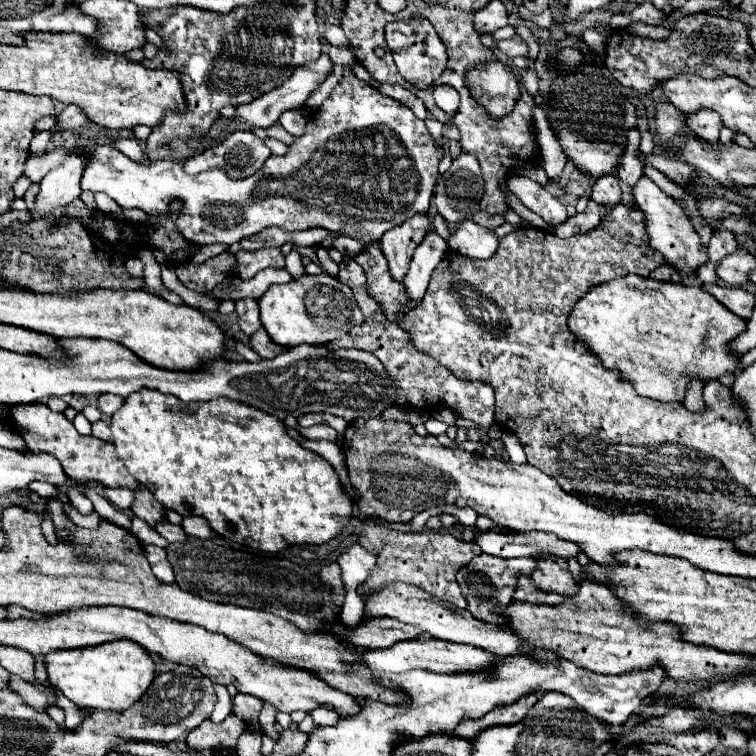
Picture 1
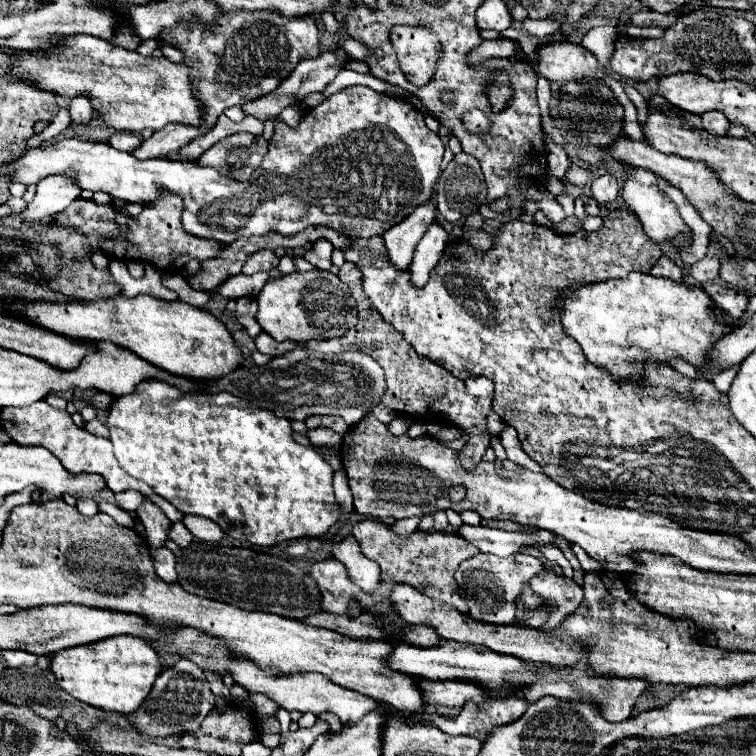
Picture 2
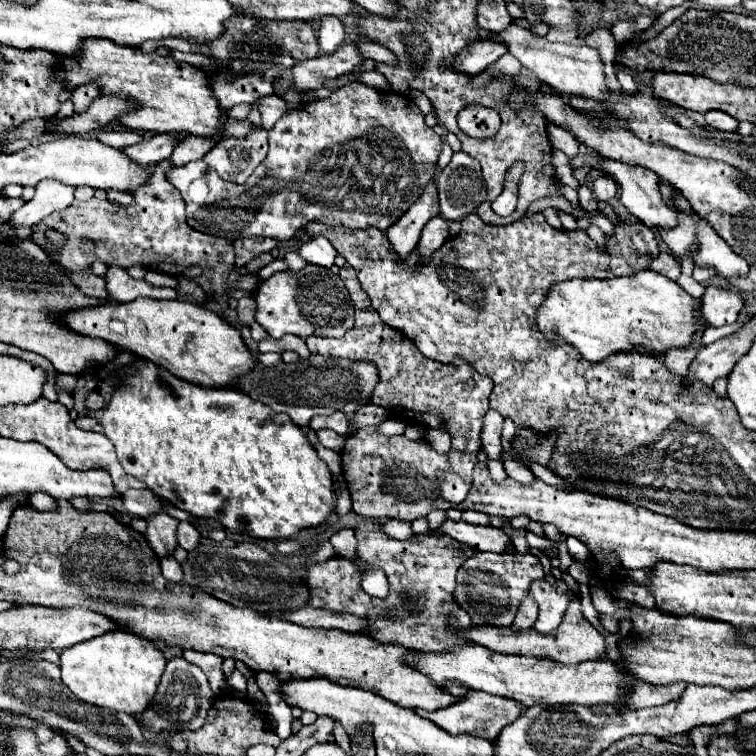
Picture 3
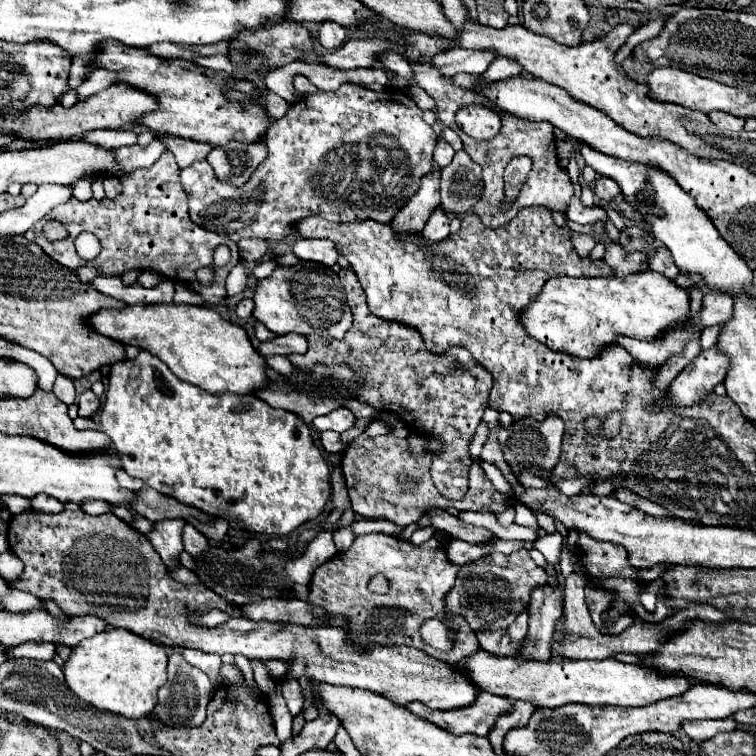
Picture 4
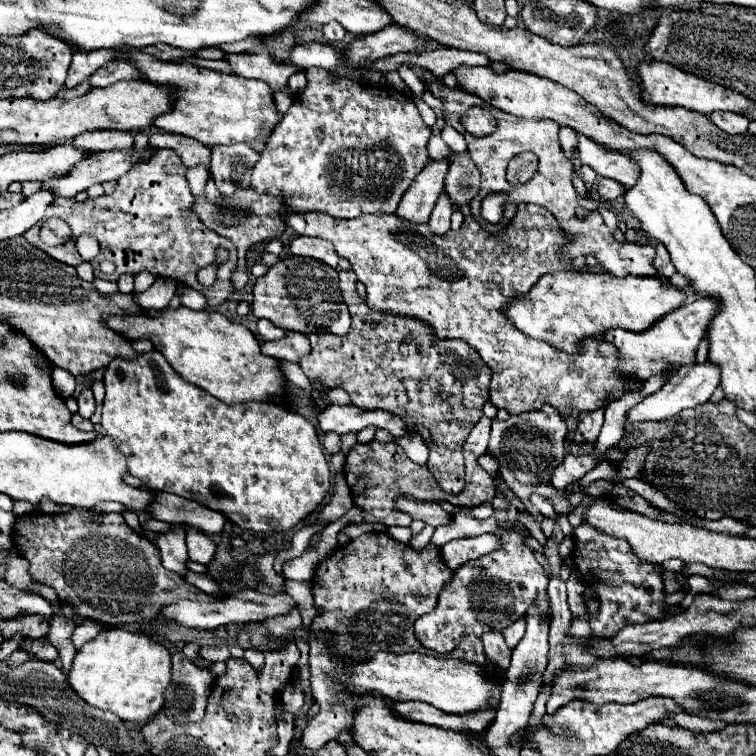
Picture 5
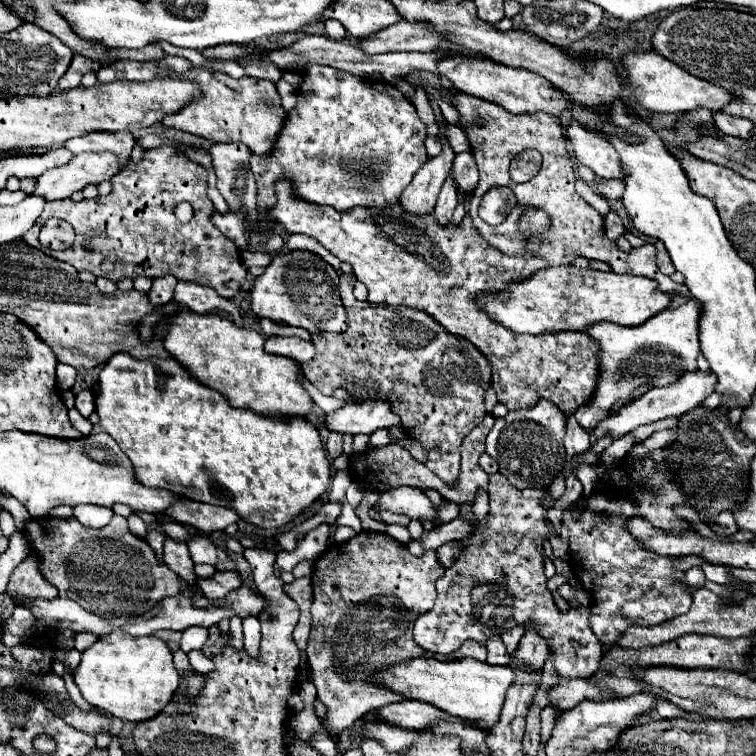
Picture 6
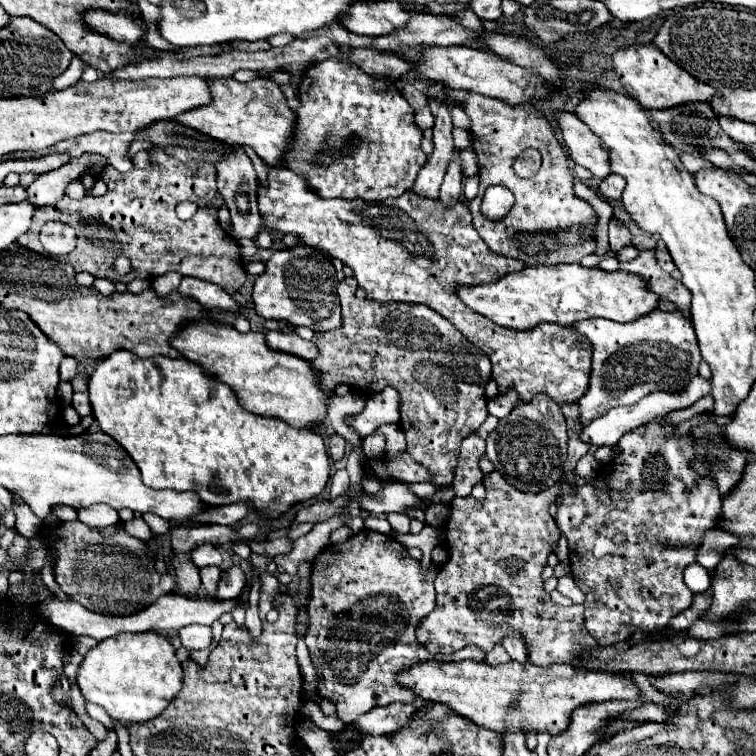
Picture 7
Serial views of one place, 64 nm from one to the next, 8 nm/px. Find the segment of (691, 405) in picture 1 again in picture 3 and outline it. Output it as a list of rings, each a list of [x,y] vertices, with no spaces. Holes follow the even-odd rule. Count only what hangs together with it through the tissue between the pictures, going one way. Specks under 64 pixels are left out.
[[[702,333],[694,335],[693,345],[687,348],[674,349],[664,355],[664,365],[674,375],[686,376],[692,360],[696,357],[701,347]]]

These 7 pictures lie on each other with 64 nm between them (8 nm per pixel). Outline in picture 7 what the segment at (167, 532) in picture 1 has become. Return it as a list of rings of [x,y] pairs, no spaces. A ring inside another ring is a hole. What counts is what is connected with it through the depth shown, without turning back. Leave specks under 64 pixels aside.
[[[208,544],[204,548],[196,548],[196,552],[192,552],[192,562],[202,568],[202,566],[220,566],[222,564],[222,556],[216,548],[208,548]]]

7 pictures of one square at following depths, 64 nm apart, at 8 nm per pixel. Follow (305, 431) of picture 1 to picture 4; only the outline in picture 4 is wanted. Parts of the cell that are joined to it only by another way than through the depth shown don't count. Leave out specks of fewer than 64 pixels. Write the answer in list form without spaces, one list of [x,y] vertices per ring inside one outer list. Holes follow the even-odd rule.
[[[322,432],[320,434],[320,440],[322,440],[322,446],[326,452],[330,454],[336,454],[336,452],[342,452],[342,442],[340,442],[340,434],[336,432]]]

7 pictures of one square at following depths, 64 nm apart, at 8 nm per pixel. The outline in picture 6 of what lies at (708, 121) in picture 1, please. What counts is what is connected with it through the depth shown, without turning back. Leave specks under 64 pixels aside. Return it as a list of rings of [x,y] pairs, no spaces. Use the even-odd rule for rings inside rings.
[[[716,112],[714,114],[714,124],[728,136],[738,136],[738,138],[752,138],[752,128],[754,124],[750,120],[744,120],[744,118],[732,118],[728,114],[722,114],[722,112]]]

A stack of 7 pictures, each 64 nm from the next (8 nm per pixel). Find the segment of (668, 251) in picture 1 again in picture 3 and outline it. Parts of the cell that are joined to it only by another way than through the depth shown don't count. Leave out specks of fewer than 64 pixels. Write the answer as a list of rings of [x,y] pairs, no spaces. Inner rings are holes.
[[[598,158],[598,168],[602,172],[606,172],[608,176],[612,176],[620,190],[622,190],[622,196],[620,196],[620,202],[626,206],[626,210],[630,214],[634,214],[636,218],[642,220],[642,224],[646,224],[648,228],[656,228],[656,226],[666,226],[666,228],[672,228],[672,224],[676,224],[676,214],[660,200],[660,192],[656,188],[658,184],[658,176],[648,170],[648,168],[642,168],[642,166],[630,166],[630,164],[622,164],[622,162],[616,162],[616,160],[610,160],[610,158]]]

